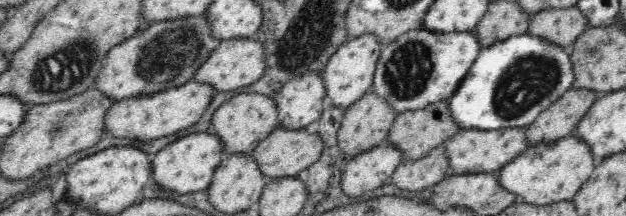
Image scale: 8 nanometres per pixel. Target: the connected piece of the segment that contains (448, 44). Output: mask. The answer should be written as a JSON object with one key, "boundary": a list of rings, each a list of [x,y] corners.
{"boundary":[[[425,28],[407,30],[381,49],[371,90],[389,102],[389,106],[392,106],[397,114],[405,110],[425,108],[439,100],[449,100],[469,72],[482,48],[475,32],[472,31],[445,33]]]}

